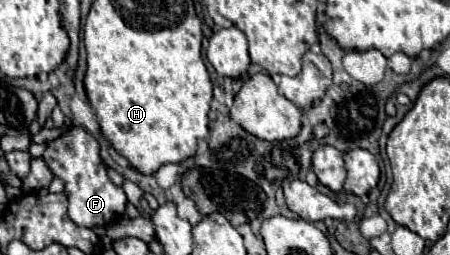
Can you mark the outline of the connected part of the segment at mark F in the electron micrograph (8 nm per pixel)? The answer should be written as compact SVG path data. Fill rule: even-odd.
M72 126L68 132L64 132L60 138L52 140L46 146L44 160L54 172L54 176L62 178L66 184L64 194L68 196L68 216L78 224L78 226L106 226L114 218L122 216L126 210L126 194L120 186L116 186L108 172L106 166L100 158L100 146L92 134L88 134L82 126Z

